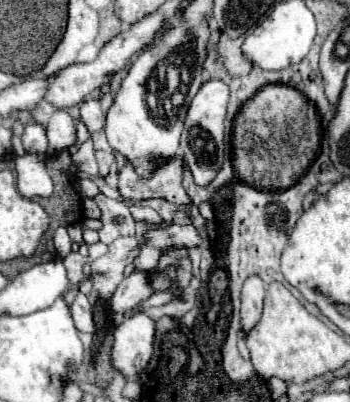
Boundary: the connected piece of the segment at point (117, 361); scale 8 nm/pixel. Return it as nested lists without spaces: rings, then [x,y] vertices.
[[[141,312],[115,326],[111,364],[119,374],[125,376],[127,382],[137,382],[141,372],[145,372],[153,354],[153,338],[155,322]]]

